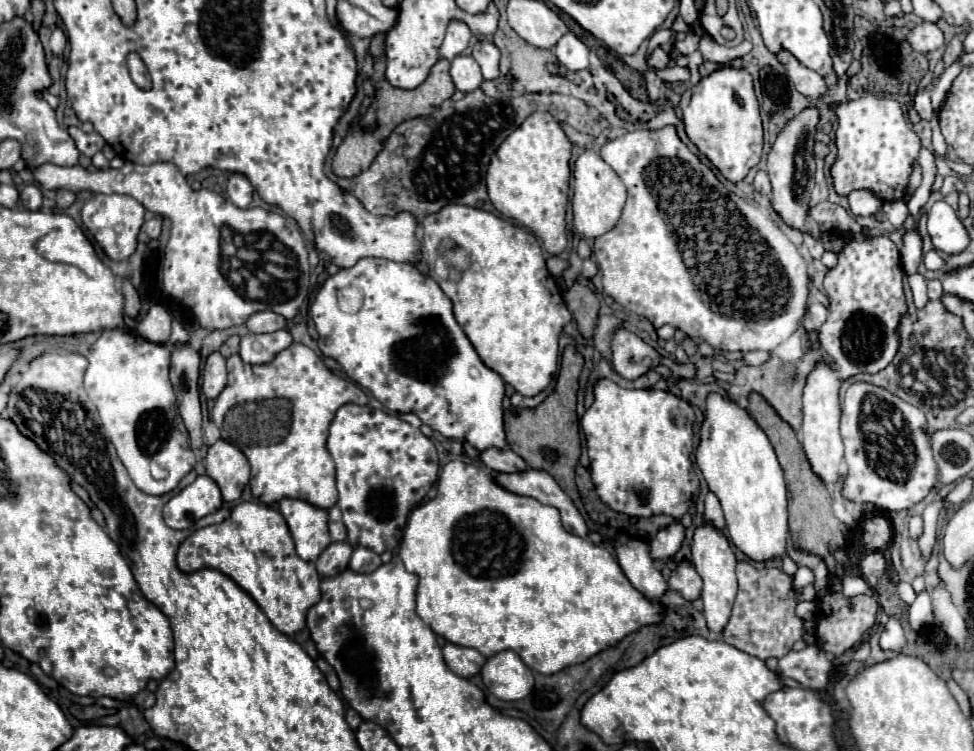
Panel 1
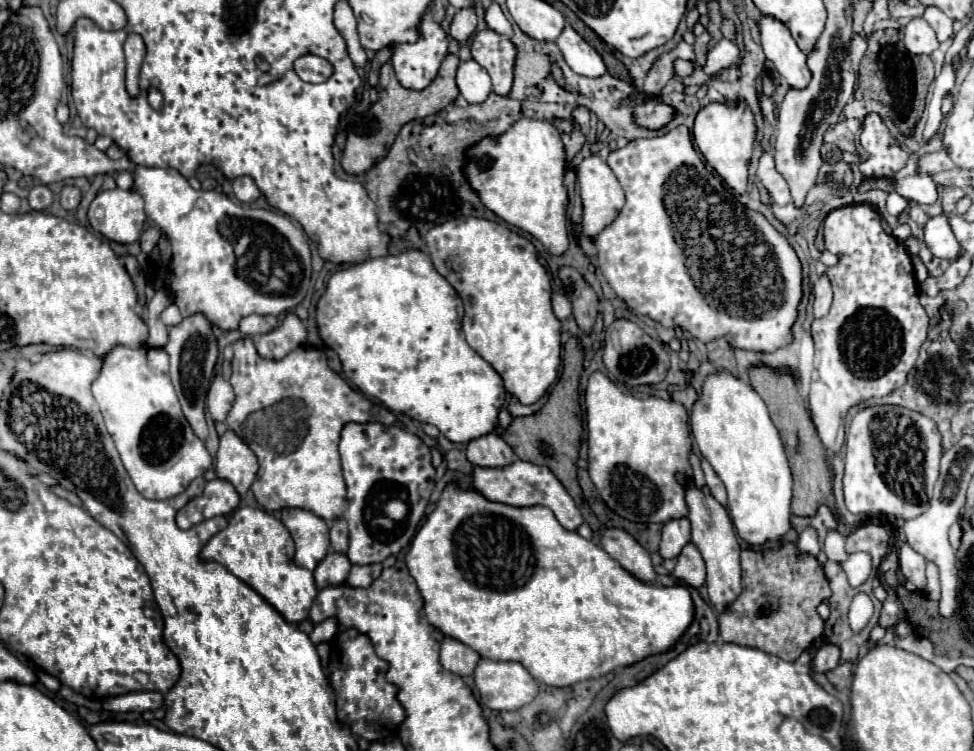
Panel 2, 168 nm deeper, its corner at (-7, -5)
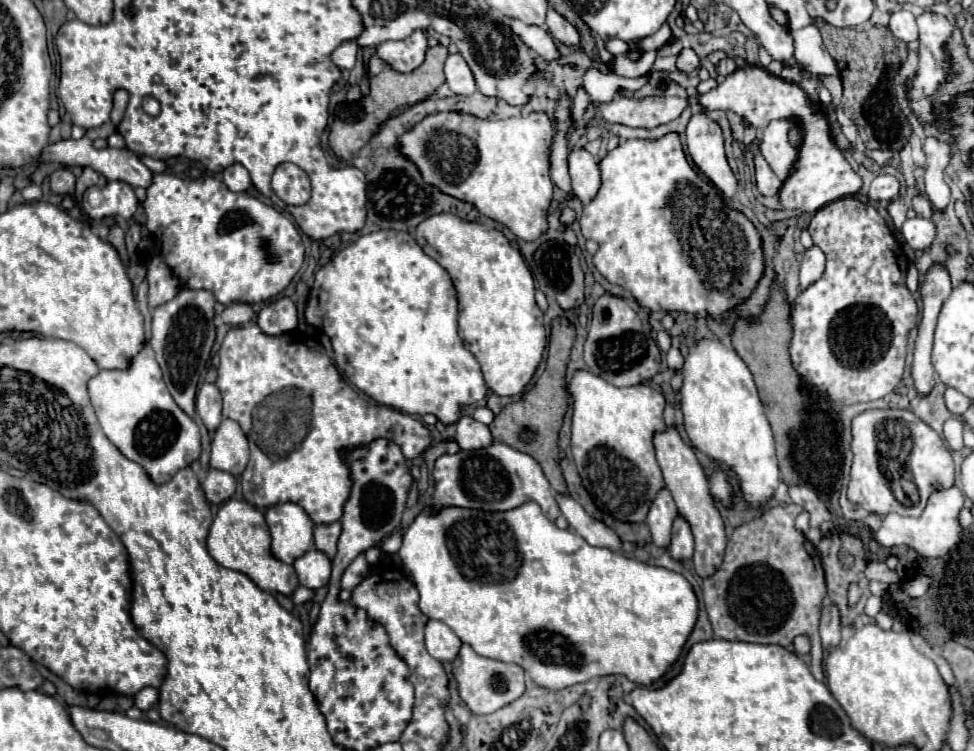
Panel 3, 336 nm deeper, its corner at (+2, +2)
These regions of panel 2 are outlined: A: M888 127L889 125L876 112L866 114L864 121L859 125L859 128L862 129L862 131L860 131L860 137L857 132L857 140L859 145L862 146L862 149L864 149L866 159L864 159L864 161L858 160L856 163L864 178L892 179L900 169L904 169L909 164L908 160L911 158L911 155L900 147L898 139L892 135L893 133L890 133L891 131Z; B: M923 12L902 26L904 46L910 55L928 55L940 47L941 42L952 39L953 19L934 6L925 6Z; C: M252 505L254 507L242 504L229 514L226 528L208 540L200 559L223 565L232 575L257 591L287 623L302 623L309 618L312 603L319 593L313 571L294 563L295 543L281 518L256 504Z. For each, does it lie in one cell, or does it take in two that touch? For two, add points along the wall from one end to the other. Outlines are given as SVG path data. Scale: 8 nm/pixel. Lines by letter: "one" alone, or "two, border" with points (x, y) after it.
A: one
B: two, border (919, 15), (931, 28), (941, 41)
C: one

